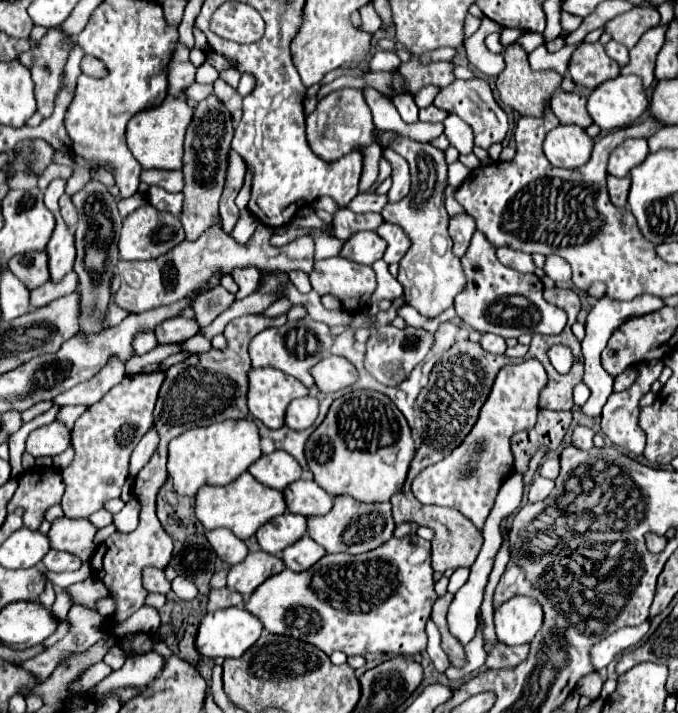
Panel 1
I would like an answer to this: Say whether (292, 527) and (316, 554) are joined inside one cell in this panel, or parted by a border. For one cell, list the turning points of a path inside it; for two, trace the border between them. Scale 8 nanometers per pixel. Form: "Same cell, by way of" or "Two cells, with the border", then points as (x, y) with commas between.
Two cells, with the border (280, 556), (281, 553), (288, 546), (295, 544), (298, 540), (300, 540), (300, 538), (302, 538), (302, 536), (304, 536), (305, 533), (307, 533)

